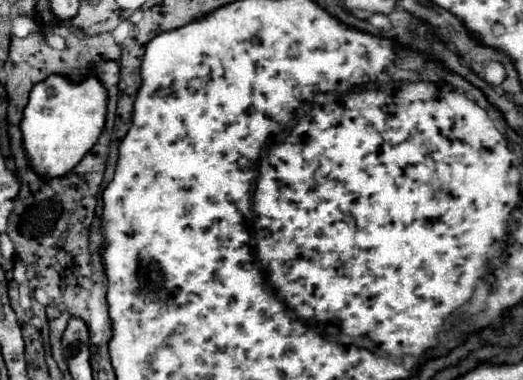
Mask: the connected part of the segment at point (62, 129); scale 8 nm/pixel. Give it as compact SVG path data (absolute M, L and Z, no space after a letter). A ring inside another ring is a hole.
M94 66L84 80L72 82L68 76L48 76L30 92L30 102L24 108L22 138L24 150L32 166L42 176L64 176L70 172L102 134L108 106L108 90L96 76Z

